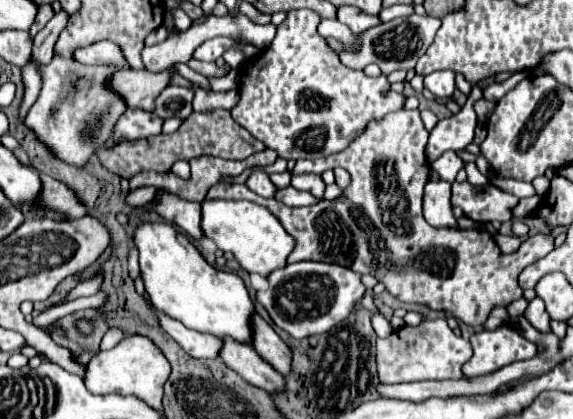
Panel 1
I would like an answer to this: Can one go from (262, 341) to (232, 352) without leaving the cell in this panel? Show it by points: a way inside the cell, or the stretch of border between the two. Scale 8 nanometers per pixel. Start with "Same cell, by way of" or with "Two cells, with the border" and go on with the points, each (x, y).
Two cells, with the border (253, 345), (257, 354), (285, 377)

